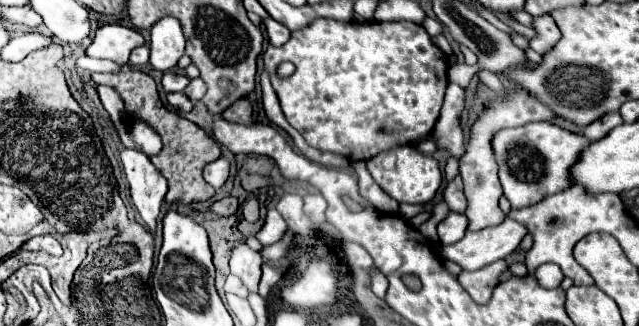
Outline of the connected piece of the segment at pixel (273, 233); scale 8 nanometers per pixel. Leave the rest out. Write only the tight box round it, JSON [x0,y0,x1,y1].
[255,208,287,244]

